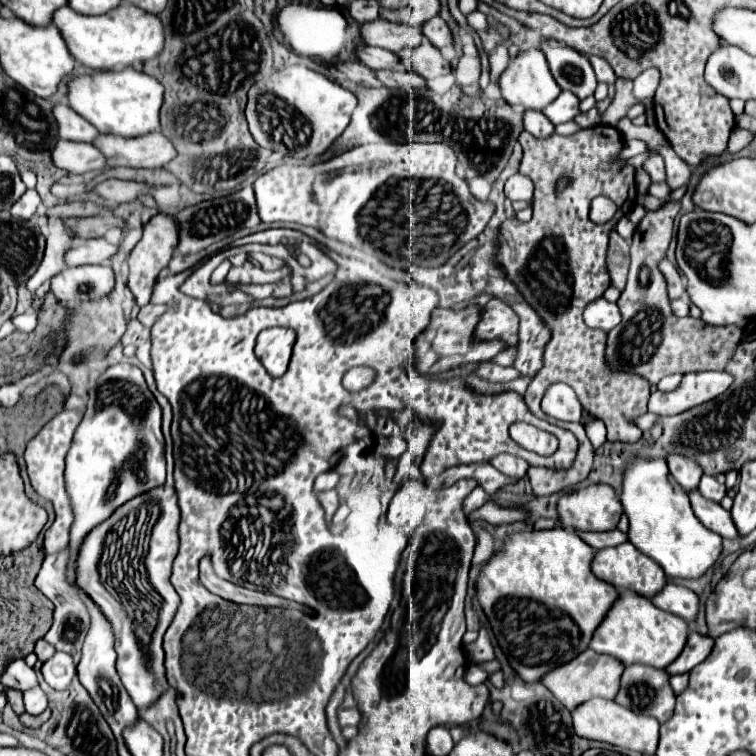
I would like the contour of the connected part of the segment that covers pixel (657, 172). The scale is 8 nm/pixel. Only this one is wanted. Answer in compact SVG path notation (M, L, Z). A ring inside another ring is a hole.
M650 154L644 162L644 170L650 174L650 178L654 182L664 182L666 180L666 172L664 172L664 160L660 154Z

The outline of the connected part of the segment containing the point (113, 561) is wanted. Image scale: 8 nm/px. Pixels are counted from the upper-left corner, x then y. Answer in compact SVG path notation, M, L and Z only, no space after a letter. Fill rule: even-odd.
M164 484L156 490L150 490L146 494L140 494L132 498L132 502L126 502L108 518L108 522L102 522L88 534L88 540L84 540L84 546L80 548L76 572L80 588L100 606L104 616L110 620L116 636L116 652L118 662L116 670L120 674L120 680L130 694L132 702L138 708L148 708L162 692L166 692L170 686L166 682L166 670L164 670L164 650L162 650L162 636L168 630L168 626L174 620L174 614L178 610L180 598L176 590L170 584L170 570L172 560L178 554L178 522L180 522L180 508L178 498L172 486ZM140 530L146 530L142 538L138 536Z

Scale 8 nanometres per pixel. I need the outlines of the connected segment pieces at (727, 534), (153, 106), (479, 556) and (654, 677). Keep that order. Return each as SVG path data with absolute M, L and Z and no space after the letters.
M692 490L690 494L690 504L696 514L696 518L712 532L720 534L722 538L738 538L738 532L734 528L734 522L730 518L730 512L724 510L718 502L712 502L704 498L698 490Z
M124 68L120 72L94 72L88 76L76 76L68 82L68 104L76 114L86 118L102 134L120 134L128 138L160 128L162 94L164 88L156 78L134 68Z
M482 530L482 532L478 534L478 544L476 544L476 552L474 552L472 564L474 564L474 566L480 566L494 550L496 550L496 548L494 548L494 536L492 536L490 532Z
M644 664L626 666L616 702L632 712L656 718L660 724L672 718L672 706L676 702L672 688L668 686L668 672Z

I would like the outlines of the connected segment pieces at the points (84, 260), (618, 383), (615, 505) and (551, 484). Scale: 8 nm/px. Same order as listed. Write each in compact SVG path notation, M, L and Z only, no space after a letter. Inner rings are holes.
M92 238L92 240L80 240L72 250L68 250L66 266L82 266L82 264L106 264L114 254L118 252L118 246L104 240L104 238Z
M598 124L570 136L552 134L550 138L534 138L528 132L522 132L518 142L524 148L520 174L528 176L536 186L532 200L534 216L530 222L506 220L500 226L496 262L500 262L508 280L552 332L552 338L544 348L544 366L530 380L524 392L524 402L534 416L558 423L548 418L540 404L544 390L552 382L566 382L576 392L582 408L606 422L608 440L636 442L642 432L630 420L646 412L650 386L636 374L612 372L604 362L606 332L588 328L582 320L584 306L594 298L600 298L610 286L606 270L608 234L612 226L632 210L638 196L634 168L622 166L620 160L614 160L622 150L624 140L616 128ZM560 178L568 178L570 186L556 190ZM600 194L608 194L608 198L618 206L618 212L606 224L594 224L588 218L588 206L592 198Z
M588 486L572 494L564 494L558 502L560 522L564 528L606 532L616 528L622 506L610 486Z
M561 423L562 427L570 430L580 444L580 458L576 458L572 462L570 468L566 470L552 470L552 468L530 466L527 471L527 477L532 486L534 496L550 496L554 492L566 490L582 480L586 480L590 468L592 468L592 456L594 456L594 448L588 442L586 434L584 434L584 426L582 423Z

